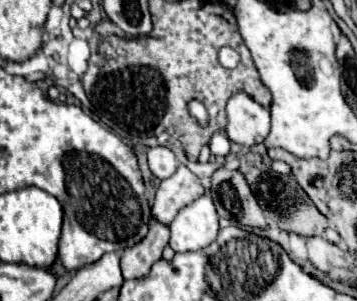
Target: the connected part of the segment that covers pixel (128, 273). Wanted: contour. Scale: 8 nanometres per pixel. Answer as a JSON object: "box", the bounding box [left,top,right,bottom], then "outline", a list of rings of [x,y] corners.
{"box":[121,218,169,278],"outline":[[[151,218],[149,234],[135,244],[133,248],[127,248],[121,254],[121,270],[123,278],[143,278],[151,264],[161,258],[163,248],[169,242],[169,226],[167,224],[157,224],[157,220]]]}

